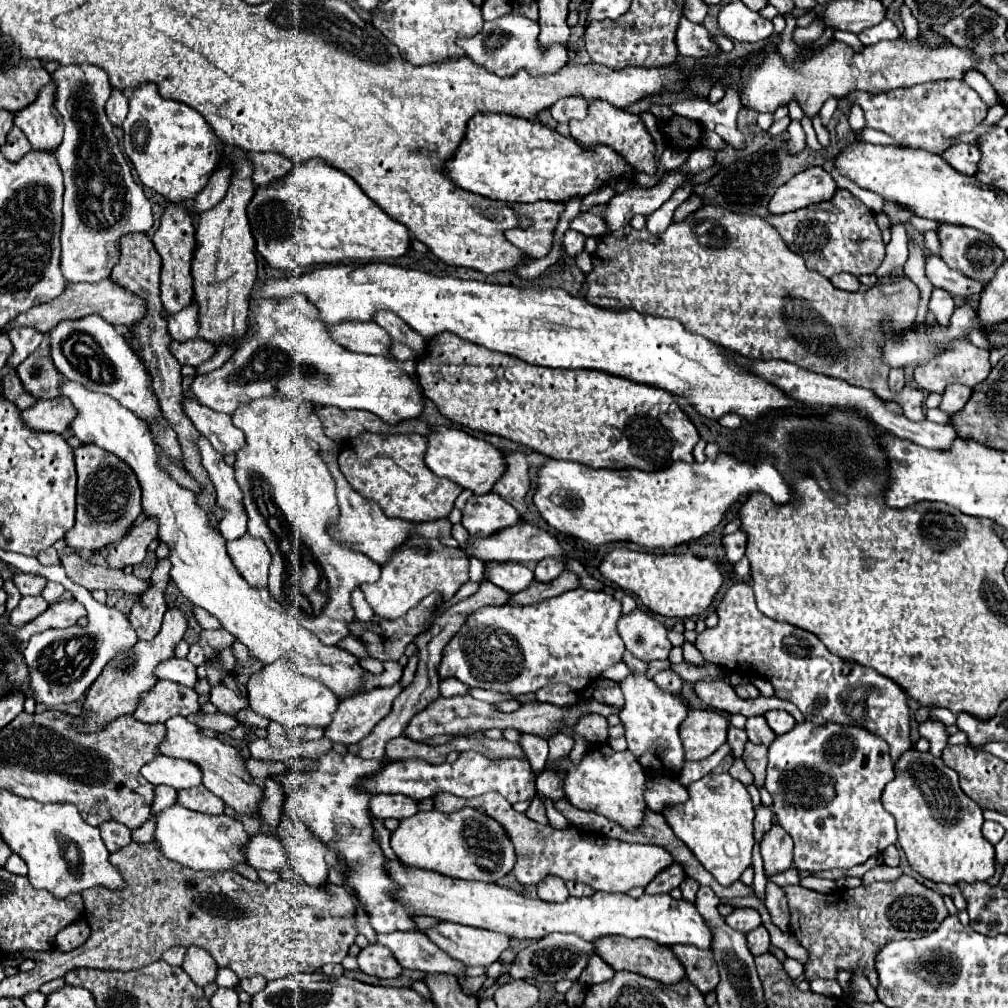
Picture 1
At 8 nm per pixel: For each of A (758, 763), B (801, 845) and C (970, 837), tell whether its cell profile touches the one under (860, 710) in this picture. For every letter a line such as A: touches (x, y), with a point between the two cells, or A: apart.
A: apart
B: touches (857, 726)
C: touches (903, 753)

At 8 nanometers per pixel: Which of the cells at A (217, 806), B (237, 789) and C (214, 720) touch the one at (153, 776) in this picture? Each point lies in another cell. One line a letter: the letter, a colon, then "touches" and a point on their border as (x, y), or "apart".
A: touches (189, 788)
B: touches (187, 760)
C: apart

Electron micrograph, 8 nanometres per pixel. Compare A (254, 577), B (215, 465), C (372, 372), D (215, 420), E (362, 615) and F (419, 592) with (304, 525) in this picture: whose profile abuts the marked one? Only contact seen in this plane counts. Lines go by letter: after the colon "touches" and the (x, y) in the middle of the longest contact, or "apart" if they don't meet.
A: touches (268, 553)
B: touches (243, 497)
C: touches (272, 397)
D: touches (241, 430)
E: touches (351, 602)
F: touches (375, 581)

